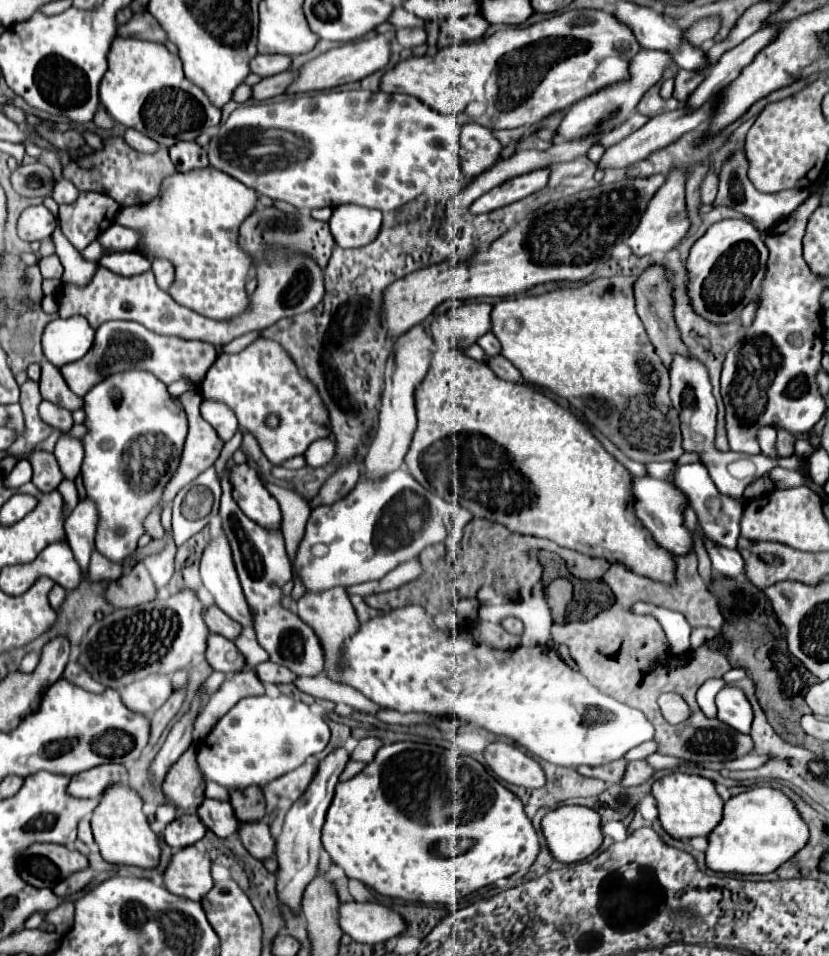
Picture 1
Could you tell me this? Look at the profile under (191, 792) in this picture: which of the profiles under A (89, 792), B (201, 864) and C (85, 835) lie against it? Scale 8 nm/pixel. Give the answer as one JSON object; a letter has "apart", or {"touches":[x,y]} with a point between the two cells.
{"A":"apart","B":"apart","C":"apart"}

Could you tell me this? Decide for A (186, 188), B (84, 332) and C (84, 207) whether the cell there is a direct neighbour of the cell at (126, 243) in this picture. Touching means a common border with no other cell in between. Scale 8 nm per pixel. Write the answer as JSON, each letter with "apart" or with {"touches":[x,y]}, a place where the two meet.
{"A":{"touches":[130,228]},"B":"apart","C":{"touches":[105,230]}}

